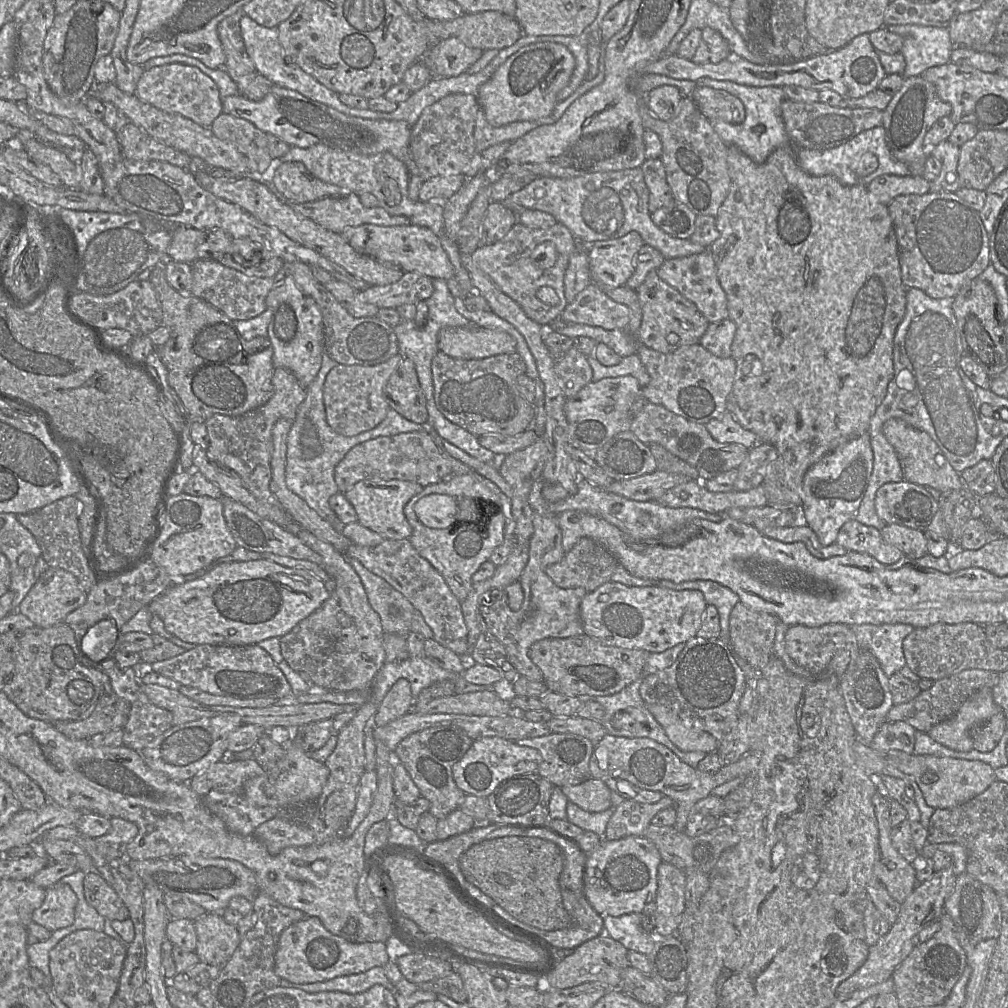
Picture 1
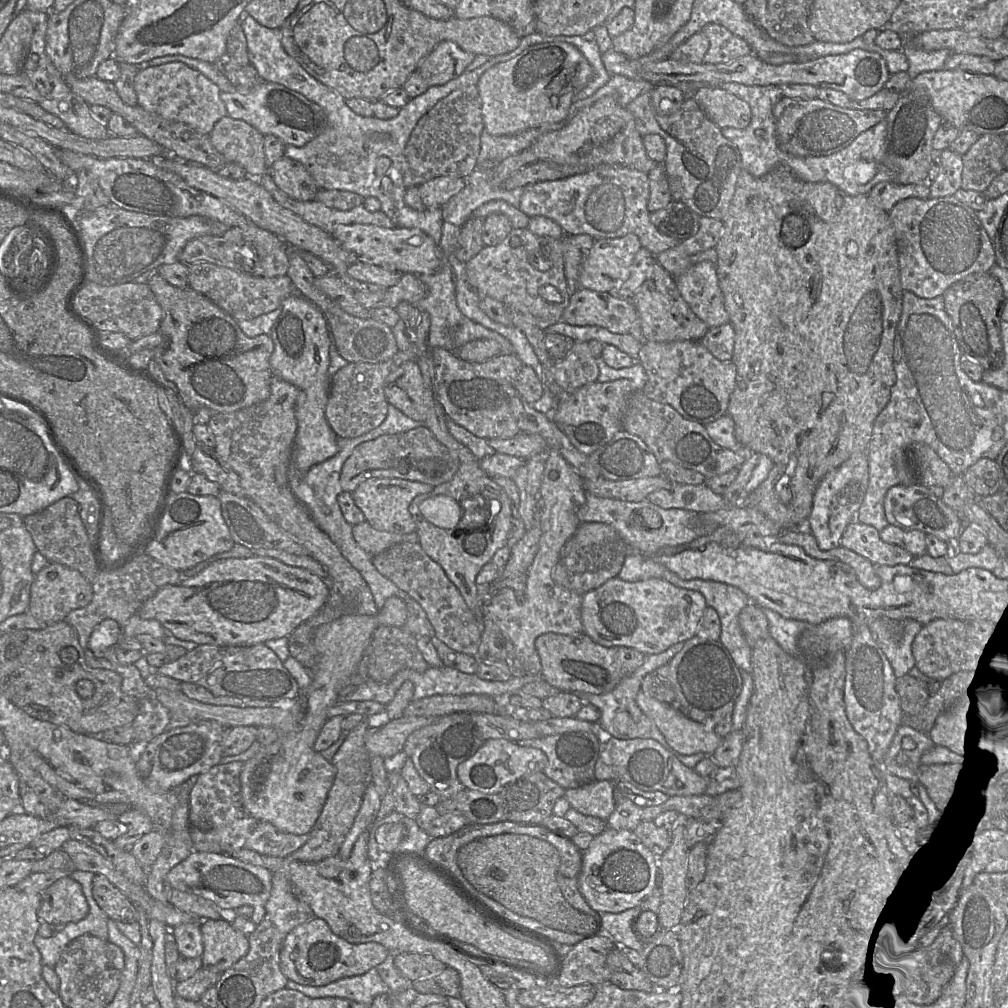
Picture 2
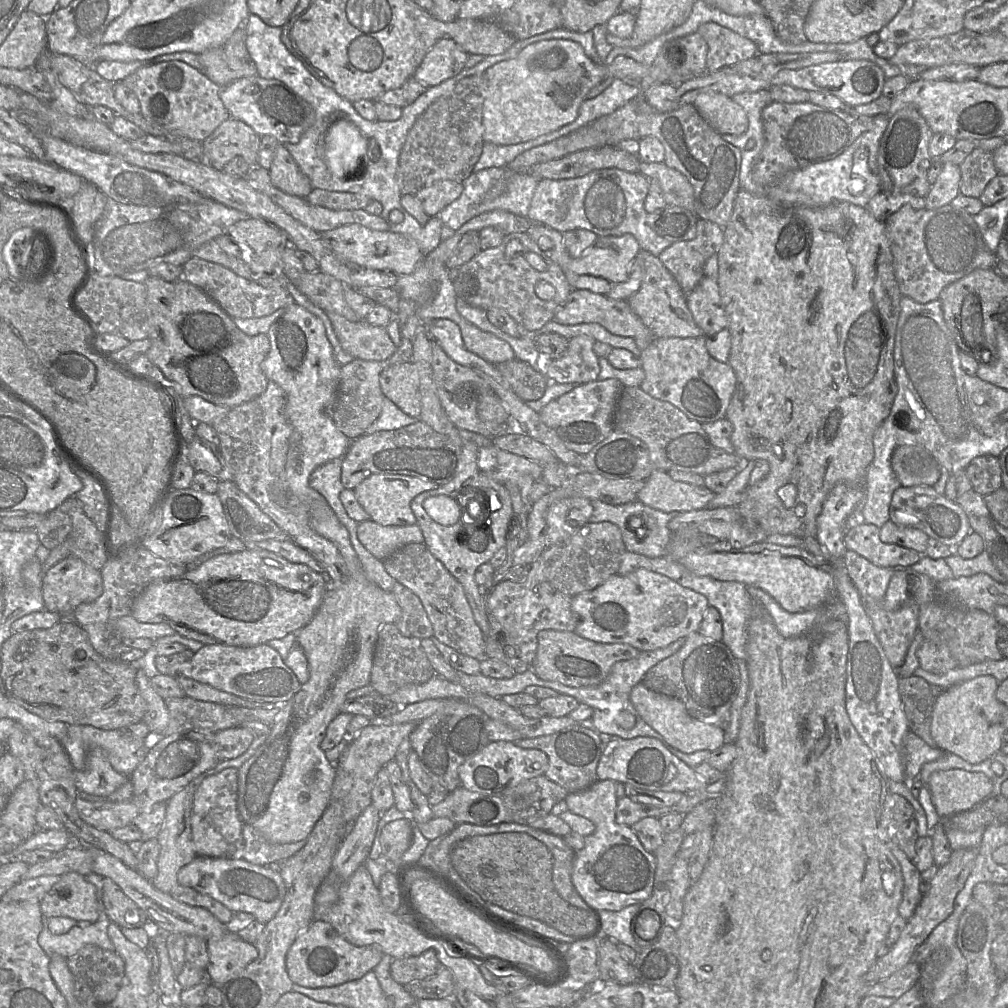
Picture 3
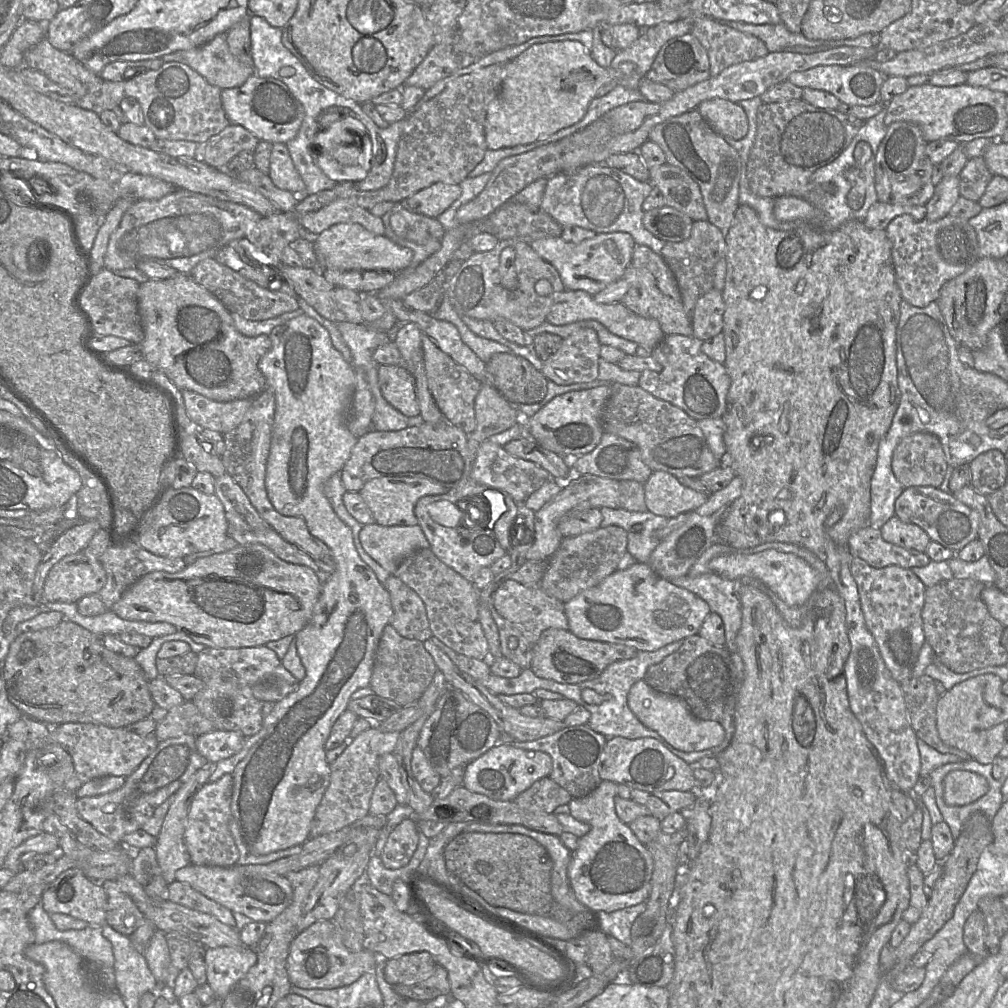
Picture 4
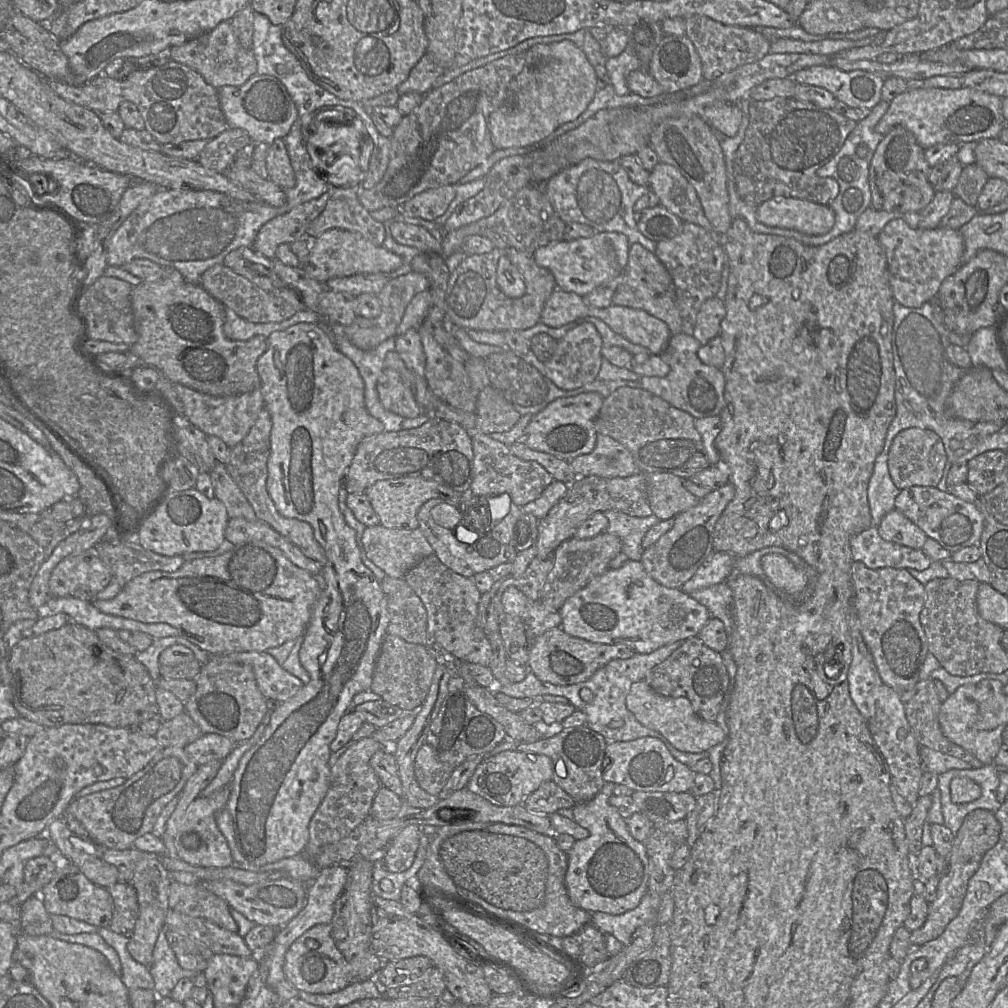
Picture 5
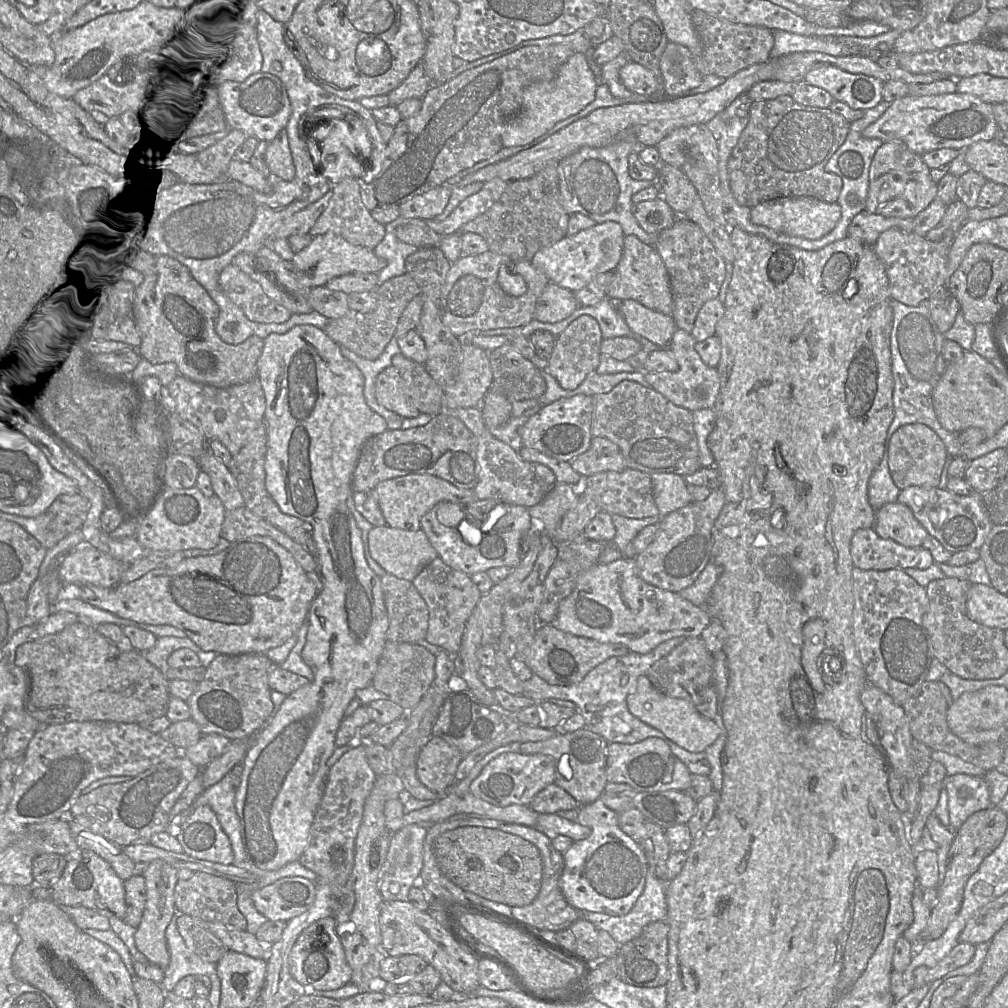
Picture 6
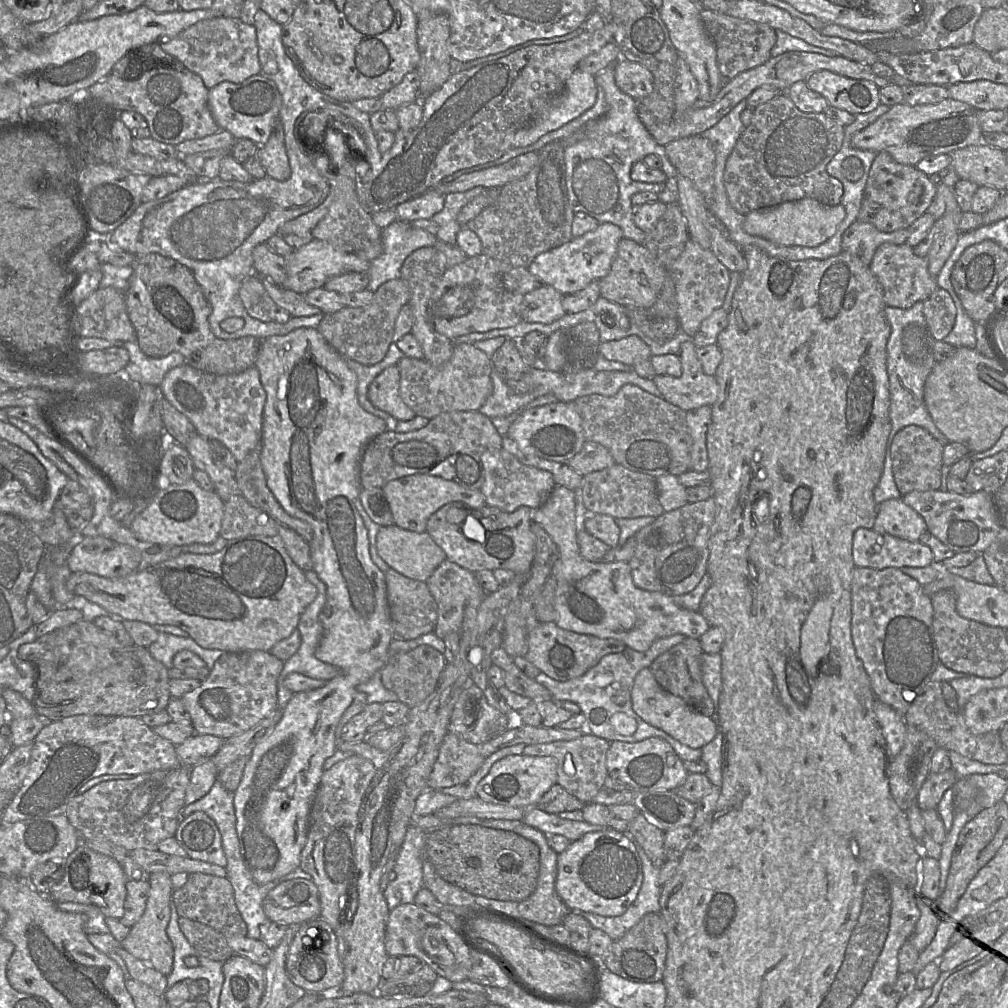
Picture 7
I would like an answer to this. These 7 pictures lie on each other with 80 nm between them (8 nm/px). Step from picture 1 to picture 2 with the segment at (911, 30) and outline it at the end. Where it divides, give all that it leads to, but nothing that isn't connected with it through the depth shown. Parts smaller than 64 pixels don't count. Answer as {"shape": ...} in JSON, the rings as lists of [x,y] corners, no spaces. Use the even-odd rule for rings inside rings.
{"shape":[[[901,36],[901,38],[903,40],[901,51],[908,62],[908,70],[906,72],[910,79],[923,72],[943,69],[944,63],[952,54],[948,49],[926,51],[910,41],[912,36]]]}

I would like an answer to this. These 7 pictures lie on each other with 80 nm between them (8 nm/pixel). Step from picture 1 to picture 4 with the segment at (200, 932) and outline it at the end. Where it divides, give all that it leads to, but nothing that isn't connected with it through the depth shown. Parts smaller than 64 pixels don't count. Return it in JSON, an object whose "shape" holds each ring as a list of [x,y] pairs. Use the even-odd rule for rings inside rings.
{"shape":[[[246,946],[206,948],[204,959],[207,983],[218,1001],[225,998],[246,976],[256,964],[257,957],[255,949]]]}

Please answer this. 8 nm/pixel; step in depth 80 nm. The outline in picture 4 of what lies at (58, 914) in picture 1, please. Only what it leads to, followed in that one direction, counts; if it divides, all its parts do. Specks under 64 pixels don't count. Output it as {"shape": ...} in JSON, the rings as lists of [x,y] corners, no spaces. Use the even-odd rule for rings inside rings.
{"shape":[[[70,868],[62,872],[47,885],[40,902],[48,914],[67,914],[94,926],[106,924],[107,894],[101,883],[86,877],[79,868]]]}

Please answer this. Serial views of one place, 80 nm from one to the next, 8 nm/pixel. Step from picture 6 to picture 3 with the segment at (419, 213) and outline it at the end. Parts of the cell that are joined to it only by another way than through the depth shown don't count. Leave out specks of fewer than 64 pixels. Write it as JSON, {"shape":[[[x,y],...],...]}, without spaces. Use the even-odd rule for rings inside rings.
{"shape":[[[438,180],[421,188],[415,196],[429,217],[438,216],[442,209],[456,200],[463,191],[462,182]]]}

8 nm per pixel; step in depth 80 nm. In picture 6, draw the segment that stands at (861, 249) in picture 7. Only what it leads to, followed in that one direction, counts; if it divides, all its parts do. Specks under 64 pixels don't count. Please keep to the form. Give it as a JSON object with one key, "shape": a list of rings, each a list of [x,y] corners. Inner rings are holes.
{"shape":[[[864,210],[853,218],[847,235],[873,248],[881,233],[889,228],[898,228],[906,233],[914,232],[915,220],[914,218],[885,217]]]}

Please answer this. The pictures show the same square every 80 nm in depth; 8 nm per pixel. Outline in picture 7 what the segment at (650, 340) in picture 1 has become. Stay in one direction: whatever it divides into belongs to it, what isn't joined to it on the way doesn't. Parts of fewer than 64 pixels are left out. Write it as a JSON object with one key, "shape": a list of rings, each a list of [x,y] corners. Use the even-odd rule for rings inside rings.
{"shape":[[[622,238],[609,273],[599,279],[600,295],[626,309],[649,309],[658,298],[668,274],[651,252],[642,243]]]}

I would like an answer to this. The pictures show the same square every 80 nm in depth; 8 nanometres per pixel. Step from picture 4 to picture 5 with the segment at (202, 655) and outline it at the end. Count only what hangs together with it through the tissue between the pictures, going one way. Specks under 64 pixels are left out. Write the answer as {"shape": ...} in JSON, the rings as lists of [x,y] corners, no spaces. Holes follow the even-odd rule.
{"shape":[[[243,651],[215,655],[227,655],[231,660],[241,664],[251,665],[254,670],[258,688],[266,699],[281,703],[294,696],[304,685],[298,677],[286,671],[282,665],[266,651]]]}

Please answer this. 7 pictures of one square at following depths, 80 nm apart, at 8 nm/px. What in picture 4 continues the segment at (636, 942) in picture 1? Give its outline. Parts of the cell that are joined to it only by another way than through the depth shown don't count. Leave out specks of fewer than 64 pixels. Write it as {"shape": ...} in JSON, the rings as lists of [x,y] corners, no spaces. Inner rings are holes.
{"shape":[[[641,902],[613,912],[599,911],[598,916],[595,917],[595,926],[607,936],[613,936],[629,946],[632,924],[645,908],[646,902]]]}

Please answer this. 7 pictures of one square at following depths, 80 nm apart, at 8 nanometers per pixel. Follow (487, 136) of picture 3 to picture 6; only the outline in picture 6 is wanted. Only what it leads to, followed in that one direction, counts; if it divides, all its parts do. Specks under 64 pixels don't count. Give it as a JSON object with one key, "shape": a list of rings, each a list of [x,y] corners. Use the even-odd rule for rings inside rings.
{"shape":[[[584,53],[572,55],[558,70],[556,76],[548,81],[540,81],[529,85],[523,93],[523,102],[520,112],[509,119],[501,134],[503,147],[524,146],[549,131],[558,122],[567,119],[583,110],[595,98],[597,81],[588,64],[588,58]]]}

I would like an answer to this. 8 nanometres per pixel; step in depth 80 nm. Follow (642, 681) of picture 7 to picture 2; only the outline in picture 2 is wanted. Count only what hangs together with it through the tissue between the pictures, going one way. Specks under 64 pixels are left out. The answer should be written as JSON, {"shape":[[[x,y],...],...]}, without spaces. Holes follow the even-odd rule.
{"shape":[[[640,690],[636,697],[640,709],[656,724],[667,743],[683,755],[711,755],[723,738],[702,724],[686,717],[675,706],[658,701]]]}

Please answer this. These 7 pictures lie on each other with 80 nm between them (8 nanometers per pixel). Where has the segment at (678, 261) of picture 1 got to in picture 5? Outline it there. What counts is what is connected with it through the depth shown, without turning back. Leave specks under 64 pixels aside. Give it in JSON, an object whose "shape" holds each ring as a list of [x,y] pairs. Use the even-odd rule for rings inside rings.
{"shape":[[[717,296],[707,299],[701,305],[692,334],[701,345],[720,334],[720,324],[726,315],[724,301]]]}

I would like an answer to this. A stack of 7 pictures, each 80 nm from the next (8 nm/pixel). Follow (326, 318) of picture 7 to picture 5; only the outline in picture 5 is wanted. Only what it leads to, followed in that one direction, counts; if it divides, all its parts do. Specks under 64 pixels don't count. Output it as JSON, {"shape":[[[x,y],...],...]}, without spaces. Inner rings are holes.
{"shape":[[[414,271],[391,278],[377,295],[381,305],[381,314],[372,319],[357,316],[351,325],[344,327],[345,336],[354,346],[361,350],[369,351],[375,349],[388,338],[397,336],[397,329],[406,307],[416,294],[428,288],[429,281],[427,277]]]}

